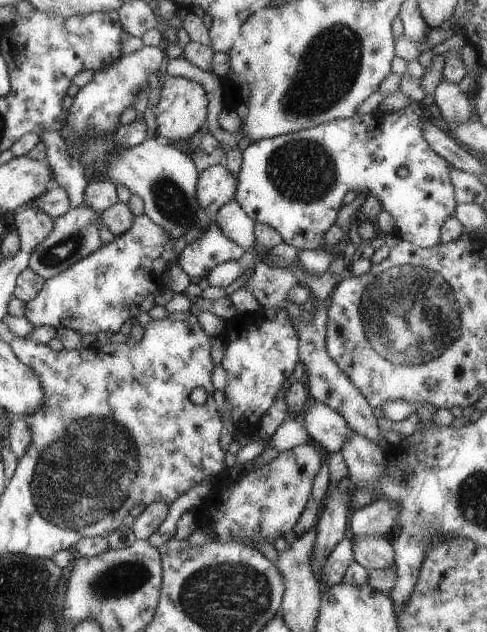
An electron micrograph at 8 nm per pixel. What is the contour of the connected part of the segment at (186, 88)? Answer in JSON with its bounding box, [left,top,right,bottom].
[155,76,208,142]

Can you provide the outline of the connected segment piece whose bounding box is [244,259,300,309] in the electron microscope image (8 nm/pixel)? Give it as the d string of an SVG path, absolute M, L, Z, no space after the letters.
M262 260L255 262L251 278L244 284L264 308L280 308L286 304L287 294L300 280L288 269L268 267Z

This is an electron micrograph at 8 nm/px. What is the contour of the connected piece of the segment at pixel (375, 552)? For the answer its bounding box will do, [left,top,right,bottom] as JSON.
[351,536,395,570]

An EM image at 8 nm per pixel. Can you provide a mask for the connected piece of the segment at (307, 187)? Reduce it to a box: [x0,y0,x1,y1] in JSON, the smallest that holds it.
[235,102,456,258]

